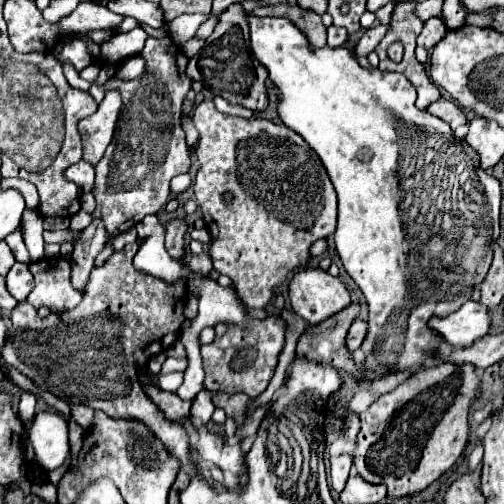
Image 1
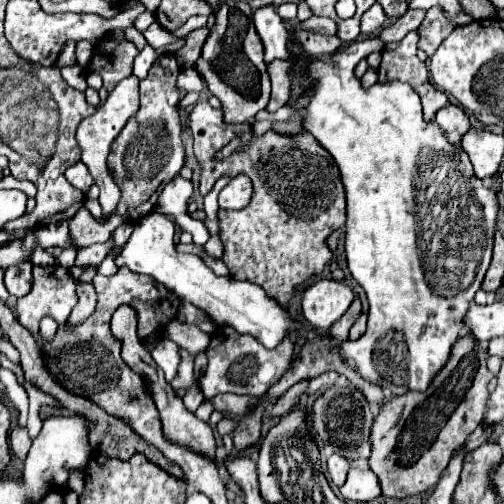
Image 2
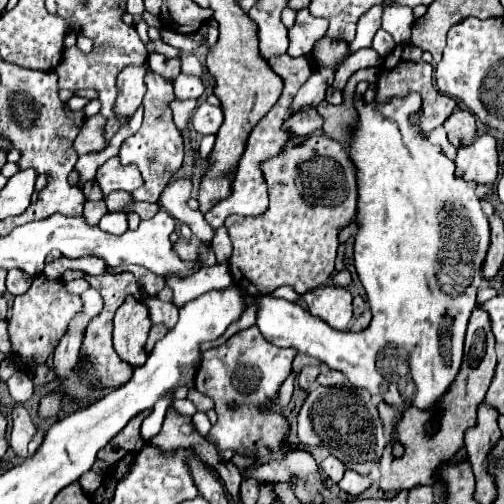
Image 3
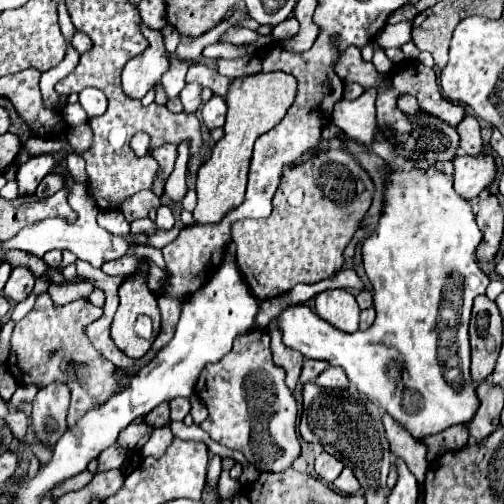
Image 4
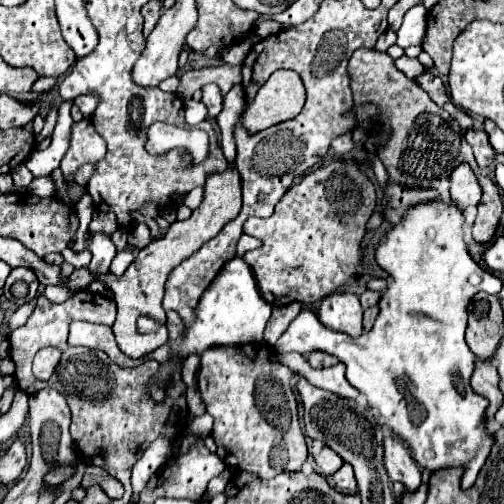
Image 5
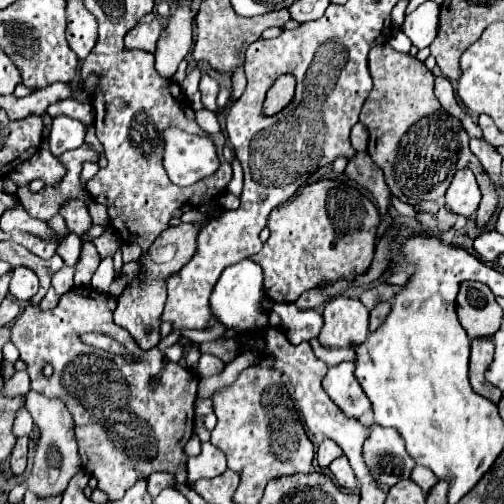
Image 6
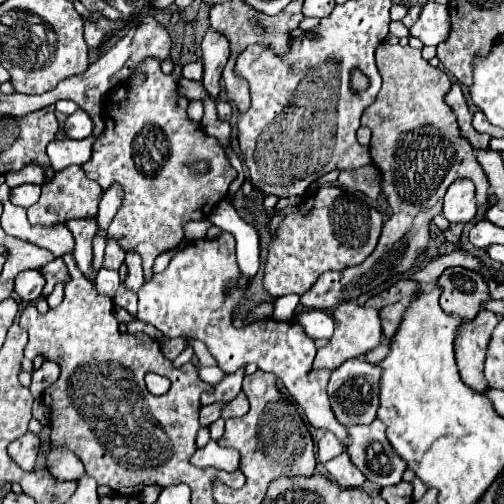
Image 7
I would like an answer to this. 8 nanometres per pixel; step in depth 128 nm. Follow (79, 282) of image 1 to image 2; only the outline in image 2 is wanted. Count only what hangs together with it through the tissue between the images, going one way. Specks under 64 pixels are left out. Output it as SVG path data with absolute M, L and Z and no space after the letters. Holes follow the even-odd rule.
M126 76L124 80L120 80L116 84L116 88L108 94L106 102L88 118L84 118L78 126L78 132L76 132L76 140L82 148L82 162L88 166L94 182L98 184L100 188L100 198L98 202L102 204L102 210L104 210L104 218L110 216L110 212L118 206L118 200L120 200L120 188L114 184L114 180L110 178L108 174L108 166L106 166L106 158L108 158L108 152L110 152L110 144L114 142L114 138L120 134L120 130L128 124L128 120L138 112L140 108L140 80L136 76ZM90 282L86 284L80 284L76 286L76 292L78 292L78 304L74 306L70 318L68 318L68 328L76 328L80 326L88 316L92 316L96 312L96 292L94 292L94 286Z

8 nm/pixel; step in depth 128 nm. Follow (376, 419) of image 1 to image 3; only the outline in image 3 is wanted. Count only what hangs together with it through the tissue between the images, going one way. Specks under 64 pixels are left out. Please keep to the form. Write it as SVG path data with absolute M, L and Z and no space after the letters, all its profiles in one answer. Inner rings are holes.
M476 306L468 322L464 362L450 392L446 392L444 400L440 400L440 404L436 404L432 412L430 410L424 412L418 408L408 408L402 412L402 420L398 422L394 440L404 444L406 454L402 458L394 458L390 446L384 450L384 456L380 460L382 490L398 492L404 488L412 488L416 484L434 484L436 468L448 462L460 448L464 448L464 432L476 424L476 408L480 402L484 402L484 394L492 382L494 368L496 368L496 338L492 334L490 316L486 310Z

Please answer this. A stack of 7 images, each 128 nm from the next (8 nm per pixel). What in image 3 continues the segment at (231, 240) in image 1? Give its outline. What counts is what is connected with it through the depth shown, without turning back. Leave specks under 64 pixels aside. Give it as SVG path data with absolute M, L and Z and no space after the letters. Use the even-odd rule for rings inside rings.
M208 102L200 104L192 114L192 126L202 136L216 134L218 128L222 126L222 108L220 106L212 106ZM312 134L304 144L286 148L264 166L270 206L264 216L228 216L226 230L234 252L230 272L234 284L250 296L266 296L278 286L294 286L298 294L324 286L334 272L338 232L356 220L356 166L342 144Z

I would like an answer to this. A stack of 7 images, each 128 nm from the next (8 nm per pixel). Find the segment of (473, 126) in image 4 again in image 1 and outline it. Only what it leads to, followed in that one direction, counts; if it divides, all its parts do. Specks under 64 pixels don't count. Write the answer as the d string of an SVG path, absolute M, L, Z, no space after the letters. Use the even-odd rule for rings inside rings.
M438 100L436 104L430 104L428 106L428 112L432 114L432 116L438 116L440 120L444 120L446 124L450 124L450 128L452 130L456 130L458 126L462 126L462 124L466 124L468 120L466 120L466 114L460 110L460 106L456 106L454 102L450 102L450 100Z

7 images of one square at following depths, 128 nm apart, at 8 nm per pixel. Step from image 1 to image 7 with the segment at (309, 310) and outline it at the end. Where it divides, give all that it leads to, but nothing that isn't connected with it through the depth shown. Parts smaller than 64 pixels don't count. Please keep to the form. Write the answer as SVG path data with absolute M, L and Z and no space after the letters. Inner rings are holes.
M342 302L334 310L332 318L336 322L336 330L334 330L334 336L330 338L328 346L318 350L316 360L314 360L316 370L336 370L346 360L356 358L356 356L366 356L370 350L380 346L380 342L382 342L382 322L380 322L378 310L358 306L356 302Z

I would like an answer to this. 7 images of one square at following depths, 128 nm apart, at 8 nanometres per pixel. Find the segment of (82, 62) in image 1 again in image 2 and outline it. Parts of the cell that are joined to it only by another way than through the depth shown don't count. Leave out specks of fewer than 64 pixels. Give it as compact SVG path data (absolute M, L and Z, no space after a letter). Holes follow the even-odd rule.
M68 42L66 46L64 46L64 52L60 54L60 60L58 60L58 64L56 66L72 66L72 64L76 64L76 54L74 54L74 46L76 46L76 42Z

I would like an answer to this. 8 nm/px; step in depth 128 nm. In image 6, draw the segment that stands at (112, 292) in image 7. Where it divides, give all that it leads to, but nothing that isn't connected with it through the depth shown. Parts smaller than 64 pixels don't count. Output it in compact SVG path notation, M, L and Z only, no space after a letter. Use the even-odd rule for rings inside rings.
M104 258L101 260L96 274L92 276L90 287L98 292L110 292L110 284L114 282L116 272L114 272L114 264L112 258Z

